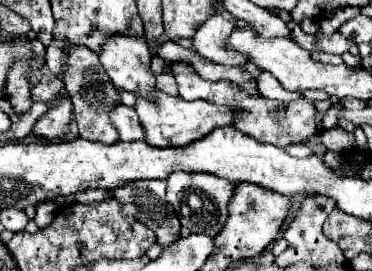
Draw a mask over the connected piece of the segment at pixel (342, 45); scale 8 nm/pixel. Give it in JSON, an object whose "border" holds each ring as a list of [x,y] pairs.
{"border":[[[317,32],[317,50],[321,52],[331,52],[331,54],[343,54],[351,48],[353,42],[349,42],[347,38],[343,38],[341,32],[335,32],[333,36],[323,36],[321,32]]]}

